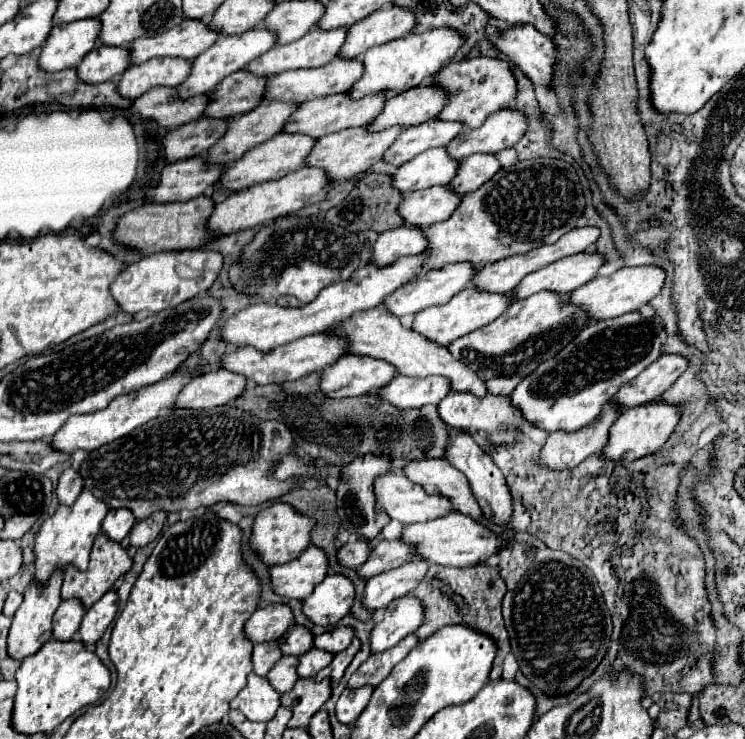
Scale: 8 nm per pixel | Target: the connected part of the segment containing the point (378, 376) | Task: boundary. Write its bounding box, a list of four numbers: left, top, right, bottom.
[322,355,396,397]

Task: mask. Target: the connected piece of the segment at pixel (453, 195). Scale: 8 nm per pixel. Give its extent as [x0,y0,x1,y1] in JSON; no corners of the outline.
[400,185,462,229]

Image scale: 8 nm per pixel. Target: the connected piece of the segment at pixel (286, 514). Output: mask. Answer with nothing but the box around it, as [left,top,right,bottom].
[250,501,316,565]

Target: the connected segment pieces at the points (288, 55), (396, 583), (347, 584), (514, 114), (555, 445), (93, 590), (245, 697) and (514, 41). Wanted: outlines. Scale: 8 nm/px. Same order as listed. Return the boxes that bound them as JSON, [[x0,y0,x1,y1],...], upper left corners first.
[[248,27,348,75],[362,557,430,609],[302,573,354,625],[448,109,528,159],[542,403,622,469],[62,533,132,607],[230,673,280,721],[496,27,560,89]]

